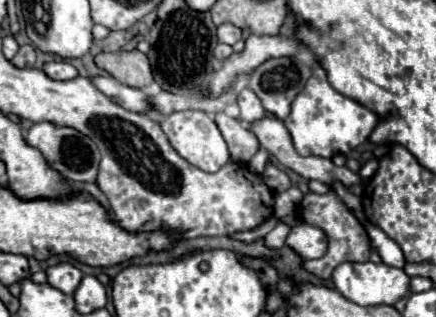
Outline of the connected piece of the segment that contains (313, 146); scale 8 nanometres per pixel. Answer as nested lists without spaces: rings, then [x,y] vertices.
[[[313,63],[313,77],[307,81],[305,89],[295,97],[291,105],[291,115],[283,123],[289,129],[299,155],[333,157],[337,153],[345,155],[357,145],[361,145],[379,123],[379,117],[361,103],[337,93],[329,85],[321,65]]]

